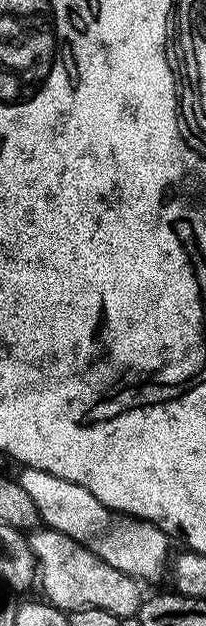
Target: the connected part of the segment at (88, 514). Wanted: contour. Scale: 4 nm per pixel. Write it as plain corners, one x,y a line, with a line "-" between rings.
31,466
19,469
16,480
38,509
38,517
49,529
60,532
72,540
76,540
88,552
92,552
104,564
112,564
120,572
143,583
167,573
168,563
172,558
172,539
158,526
146,522
143,518
131,518
128,514
120,514
110,510
88,488
80,488
80,484
72,484
60,476
52,476
43,470

